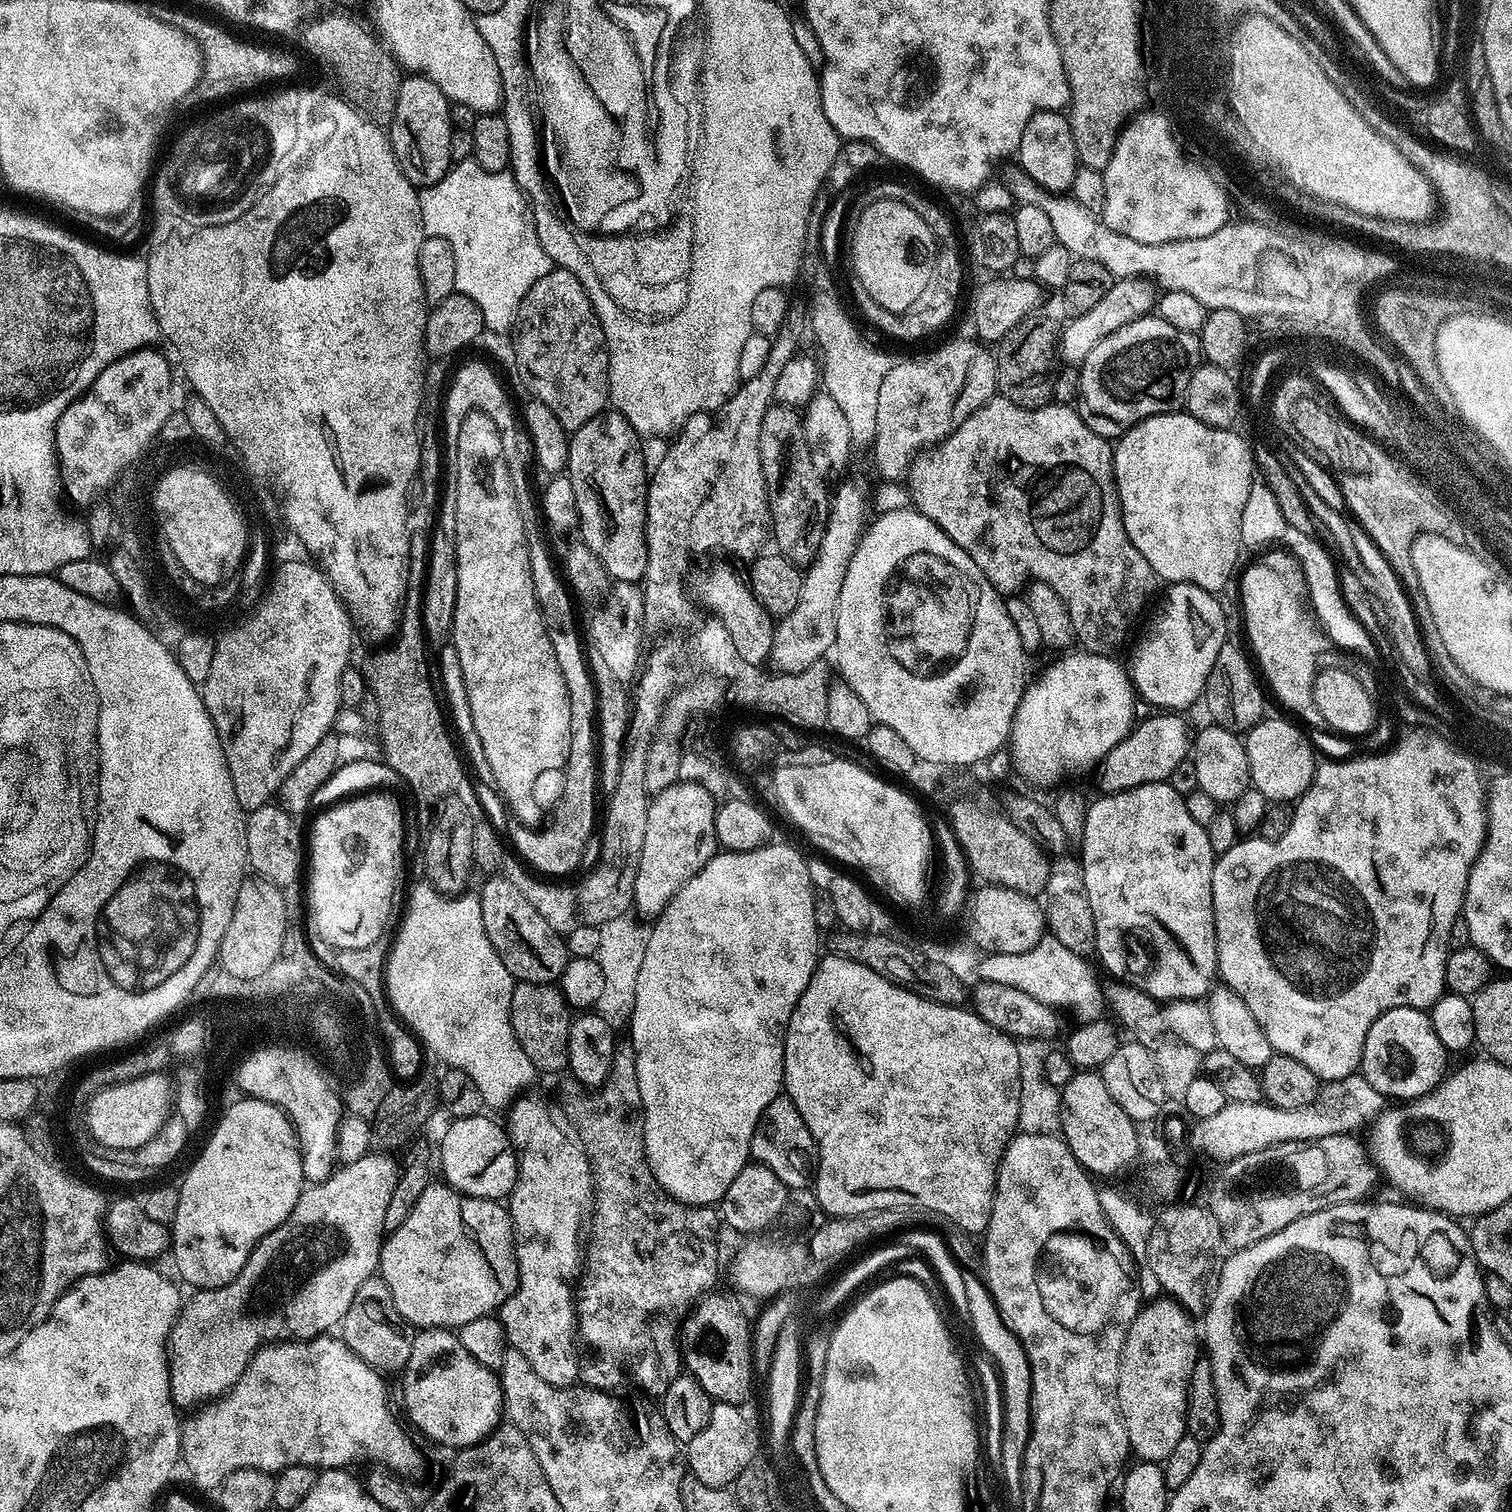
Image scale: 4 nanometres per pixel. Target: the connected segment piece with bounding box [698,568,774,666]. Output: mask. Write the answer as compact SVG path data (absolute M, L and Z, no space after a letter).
M716 568L708 576L709 588L698 600L713 617L721 620L722 626L726 626L740 655L741 665L763 665L774 642L774 617L761 606L756 596L750 595L749 585L741 577L740 580L730 569Z

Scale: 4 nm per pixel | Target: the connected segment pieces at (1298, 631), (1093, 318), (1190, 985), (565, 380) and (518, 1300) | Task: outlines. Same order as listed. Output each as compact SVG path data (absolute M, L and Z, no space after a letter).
M1254 562L1246 568L1240 580L1240 604L1244 607L1244 628L1252 643L1251 655L1266 684L1268 679L1270 692L1272 687L1273 694L1293 712L1291 715L1309 729L1323 729L1325 722L1314 702L1312 682L1318 671L1316 659L1322 656L1320 641L1326 637L1325 633L1316 636L1321 629L1308 625L1308 620L1304 620L1300 609L1296 607L1295 600L1288 595L1287 586L1281 583L1277 575L1265 571L1265 568L1257 568Z
M1117 279L1110 286L1110 290L1106 290L1105 296L1093 308L1086 310L1086 314L1071 317L1067 321L1069 323L1068 329L1065 332L1063 329L1058 340L1059 355L1063 359L1065 356L1066 359L1064 360L1069 365L1079 366L1083 364L1086 354L1090 354L1090 350L1094 350L1094 346L1098 346L1098 342L1102 342L1102 338L1114 334L1114 330L1118 330L1138 318L1149 315L1153 311L1157 299L1158 292L1151 279Z
M1161 782L1159 784L1143 784L1137 788L1131 788L1130 790L1122 790L1121 792L1109 792L1107 794L1097 795L1097 800L1093 799L1088 805L1088 813L1086 814L1086 826L1084 840L1078 847L1078 857L1080 861L1080 867L1083 868L1084 882L1086 886L1086 894L1089 895L1090 910L1094 914L1094 926L1096 927L1096 949L1095 955L1100 955L1100 960L1104 963L1104 968L1109 977L1115 978L1119 981L1124 981L1127 984L1132 984L1137 987L1138 990L1144 991L1146 994L1153 997L1153 999L1159 1002L1171 1002L1174 1000L1200 1000L1207 997L1208 993L1214 986L1214 981L1218 976L1218 969L1216 967L1216 927L1214 926L1214 898L1212 897L1212 879L1214 878L1214 866L1216 865L1216 858L1218 853L1210 846L1210 838L1208 837L1207 828L1198 826L1198 822L1194 822L1194 818L1188 811L1186 811L1186 802L1184 797L1178 794L1178 790L1174 790L1167 782Z
M553 267L546 278L538 278L530 290L526 290L526 298L522 298L520 309L516 311L514 321L514 341L516 348L515 375L520 375L522 383L528 387L528 396L533 400L541 400L562 422L564 431L576 432L590 418L609 407L608 398L608 350L604 346L604 331L600 320L596 317L594 306L578 278L565 268Z
M528 1098L519 1099L512 1107L511 1110L508 1112L512 1112L508 1116L508 1120L506 1119L506 1131L509 1136L512 1138L512 1146L516 1150L516 1184L512 1187L512 1195L507 1197L506 1200L506 1207L508 1209L508 1216L512 1219L512 1237L514 1238L514 1242L516 1243L516 1265L518 1266L518 1286L516 1287L516 1292L514 1294L510 1294L510 1298L506 1298L506 1302L502 1305L502 1307L498 1310L498 1315L500 1317L500 1321L502 1322L502 1326L506 1330L506 1338L508 1339L508 1347L513 1348L514 1350L518 1350L518 1354L522 1354L522 1358L526 1358L526 1362L530 1362L530 1367L534 1369L534 1374L538 1374L538 1378L542 1378L542 1382L546 1382L550 1386L554 1386L555 1388L570 1388L573 1387L577 1383L579 1374L580 1374L580 1365L578 1363L578 1348L577 1345L574 1343L574 1333L576 1330L576 1310L574 1307L574 1288L573 1285L570 1283L568 1285L568 1279L575 1277L577 1275L578 1269L581 1267L582 1264L582 1228L580 1232L580 1223L585 1223L586 1220L586 1205L593 1199L594 1196L594 1189L592 1187L592 1171L590 1170L590 1162L586 1158L586 1154L584 1153L584 1149L580 1147L579 1143L567 1131L566 1133L563 1132L562 1129L556 1125L556 1120L552 1117L552 1112L550 1109L547 1108L546 1105L543 1104L540 1100L524 1100Z

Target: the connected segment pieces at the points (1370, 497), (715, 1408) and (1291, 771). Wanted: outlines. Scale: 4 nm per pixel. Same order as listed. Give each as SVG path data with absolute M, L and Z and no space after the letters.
M1368 444L1368 475L1352 475L1349 471L1342 470L1340 456L1331 460L1326 468L1336 479L1336 488L1344 499L1343 507L1350 516L1352 511L1351 519L1375 542L1399 580L1407 581L1412 554L1416 548L1411 541L1412 535L1420 528L1441 528L1440 516L1436 516L1436 508L1432 508L1432 496L1428 496L1428 492L1420 492L1420 488L1416 488L1416 484L1412 484L1412 480L1408 480L1404 472L1396 472L1396 464L1391 464L1371 444Z
M713 1403L709 1422L686 1444L686 1468L691 1476L711 1488L735 1485L746 1464L757 1459L756 1436L752 1424L734 1404Z
M1259 720L1243 737L1250 766L1251 787L1259 790L1269 802L1299 800L1316 773L1318 756L1313 749L1309 733L1299 723L1288 720Z

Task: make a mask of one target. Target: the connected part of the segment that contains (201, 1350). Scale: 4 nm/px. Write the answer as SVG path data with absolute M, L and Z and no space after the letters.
M384 1150L369 1151L367 1156L358 1158L358 1162L340 1164L332 1175L320 1180L317 1184L308 1184L301 1192L294 1210L290 1210L290 1218L282 1226L275 1228L270 1234L266 1234L256 1243L256 1249L250 1254L246 1266L231 1280L225 1288L206 1288L193 1291L192 1297L183 1301L180 1315L176 1317L172 1327L172 1335L168 1338L168 1377L170 1378L170 1394L177 1409L191 1409L199 1402L208 1402L217 1396L224 1395L229 1388L235 1386L238 1378L246 1370L246 1366L252 1361L252 1355L263 1345L269 1342L281 1340L312 1340L316 1336L331 1333L343 1321L346 1310L350 1310L350 1302L354 1302L354 1294L358 1294L358 1286L366 1282L372 1276L377 1275L380 1267L380 1248L386 1239L384 1219L386 1218L386 1206L390 1206L390 1194L394 1194L394 1186L398 1182L402 1168L396 1165L395 1155Z

